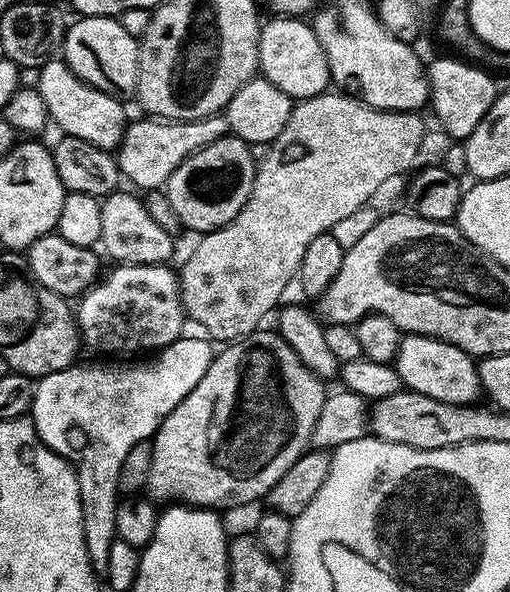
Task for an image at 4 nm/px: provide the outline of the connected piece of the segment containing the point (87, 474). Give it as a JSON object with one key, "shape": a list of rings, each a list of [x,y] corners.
{"shape":[[[182,334],[174,342],[170,342],[170,346],[159,349],[149,359],[153,359],[149,364],[128,364],[132,362],[83,364],[83,362],[77,362],[70,365],[66,370],[58,370],[54,374],[46,374],[35,381],[36,393],[32,399],[30,419],[34,427],[36,427],[36,433],[39,434],[40,441],[50,450],[57,452],[66,463],[71,464],[76,472],[76,481],[78,482],[80,501],[82,502],[82,534],[86,538],[86,554],[88,555],[89,562],[92,564],[93,570],[97,574],[103,574],[106,570],[106,564],[110,562],[110,546],[114,546],[114,542],[118,539],[116,534],[116,511],[118,510],[122,496],[120,487],[118,486],[118,473],[122,470],[122,461],[126,459],[126,454],[130,454],[131,448],[140,440],[151,440],[155,436],[158,426],[164,421],[166,414],[170,414],[170,410],[174,410],[174,406],[178,406],[178,402],[182,402],[182,398],[186,398],[186,394],[190,394],[190,390],[194,390],[194,386],[198,386],[198,382],[202,382],[202,374],[206,374],[206,370],[212,361],[214,355],[213,341],[205,338],[203,335],[200,335],[201,337],[188,335]]]}

